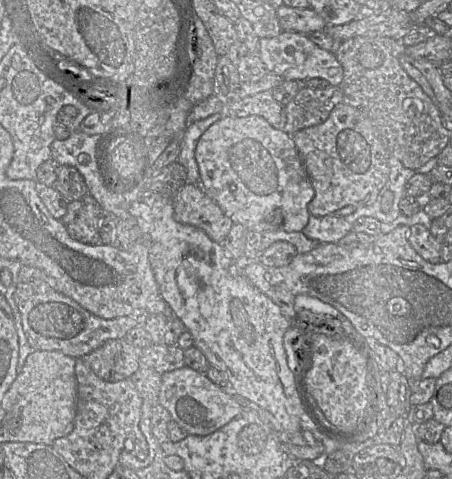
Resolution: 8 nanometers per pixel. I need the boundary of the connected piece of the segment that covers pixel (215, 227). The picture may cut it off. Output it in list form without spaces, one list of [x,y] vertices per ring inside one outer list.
[[[187,183],[174,196],[174,218],[177,222],[203,230],[208,237],[222,244],[233,221],[201,188]]]

